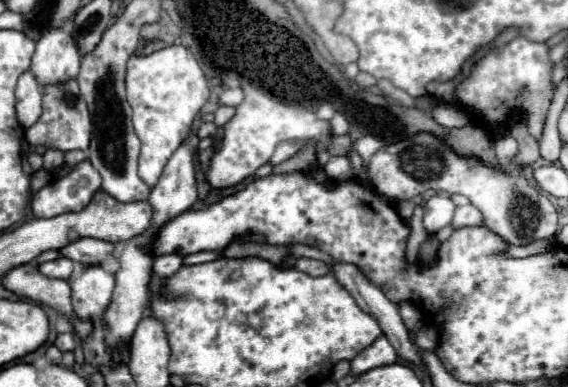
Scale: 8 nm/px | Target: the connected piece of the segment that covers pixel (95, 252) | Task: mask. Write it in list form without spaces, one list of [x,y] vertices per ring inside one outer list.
[[[79,239],[61,249],[61,253],[71,261],[81,261],[87,265],[101,265],[115,251],[117,247],[113,243],[101,239]]]

